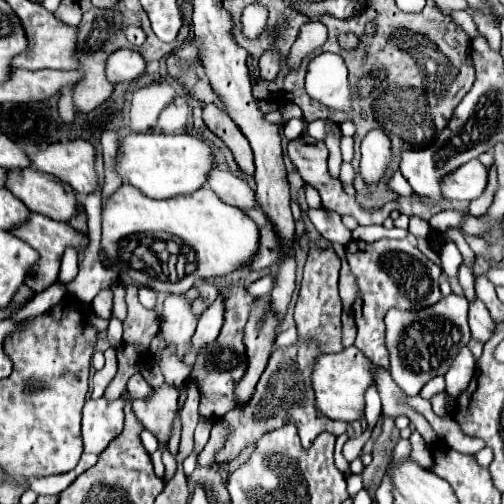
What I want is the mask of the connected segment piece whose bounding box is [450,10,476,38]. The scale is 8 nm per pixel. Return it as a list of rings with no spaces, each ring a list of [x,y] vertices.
[[[456,10],[456,12],[450,14],[450,18],[452,18],[458,26],[462,26],[462,28],[468,32],[470,38],[476,36],[476,24],[474,24],[474,20],[472,20],[472,16],[470,16],[468,12],[460,12],[460,10]]]

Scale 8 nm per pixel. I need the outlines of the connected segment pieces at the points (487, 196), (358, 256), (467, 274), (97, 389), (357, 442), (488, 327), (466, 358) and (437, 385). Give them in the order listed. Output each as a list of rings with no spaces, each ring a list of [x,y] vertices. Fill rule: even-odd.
[[[490,168],[490,174],[488,174],[488,184],[486,184],[486,190],[480,198],[472,200],[468,210],[472,216],[482,216],[488,206],[492,204],[492,196],[494,196],[494,190],[496,190],[496,168]]]
[[[408,234],[402,240],[382,238],[378,242],[348,242],[346,258],[352,274],[358,280],[358,298],[354,302],[354,320],[358,326],[356,348],[368,356],[374,364],[388,368],[388,350],[384,346],[384,314],[388,308],[404,308],[404,310],[420,310],[436,304],[440,294],[440,266],[436,266],[430,258],[422,254],[418,248],[416,236]]]
[[[462,264],[460,270],[458,270],[458,280],[460,280],[462,288],[464,288],[464,296],[468,298],[468,302],[472,302],[472,300],[476,298],[476,294],[474,294],[474,276],[472,276],[472,268],[466,266],[466,264]]]
[[[108,348],[104,352],[104,356],[106,356],[104,368],[94,372],[94,376],[92,376],[92,398],[100,398],[104,394],[104,390],[108,388],[108,384],[112,382],[112,378],[116,376],[116,350]]]
[[[367,429],[362,436],[358,438],[350,438],[343,447],[344,458],[351,463],[353,460],[359,457],[361,450],[368,439],[371,437],[372,430]]]
[[[476,298],[472,304],[470,304],[470,312],[468,312],[468,322],[470,322],[470,330],[472,330],[472,336],[476,340],[482,340],[486,342],[492,332],[494,332],[494,320],[486,308],[486,304]]]
[[[468,346],[464,350],[460,350],[460,354],[454,358],[446,378],[446,392],[452,398],[458,398],[470,384],[472,380],[472,366],[474,366],[474,356],[468,350]]]
[[[436,376],[436,378],[432,378],[422,390],[420,390],[420,396],[422,398],[426,398],[426,400],[432,400],[436,394],[440,394],[440,392],[444,392],[444,378],[442,376]]]

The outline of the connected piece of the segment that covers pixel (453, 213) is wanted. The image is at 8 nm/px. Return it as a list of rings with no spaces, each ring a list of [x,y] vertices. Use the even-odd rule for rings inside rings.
[[[458,208],[443,210],[429,220],[433,229],[440,232],[445,232],[448,228],[453,226],[459,226],[462,220],[462,210]]]

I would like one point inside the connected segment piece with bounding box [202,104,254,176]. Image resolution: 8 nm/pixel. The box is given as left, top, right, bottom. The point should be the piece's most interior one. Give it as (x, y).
(218, 122)

